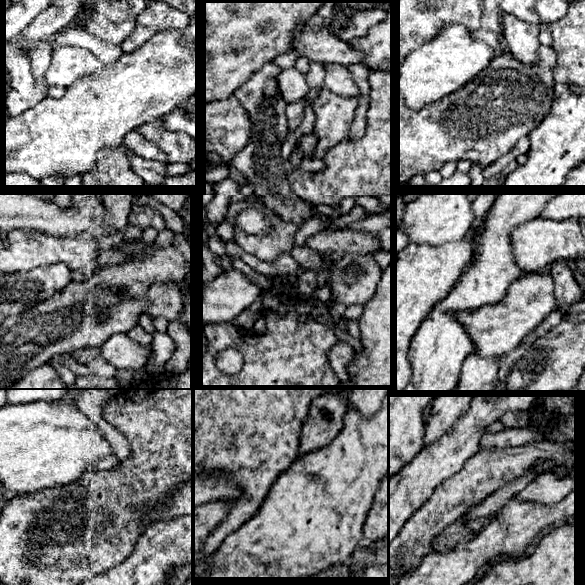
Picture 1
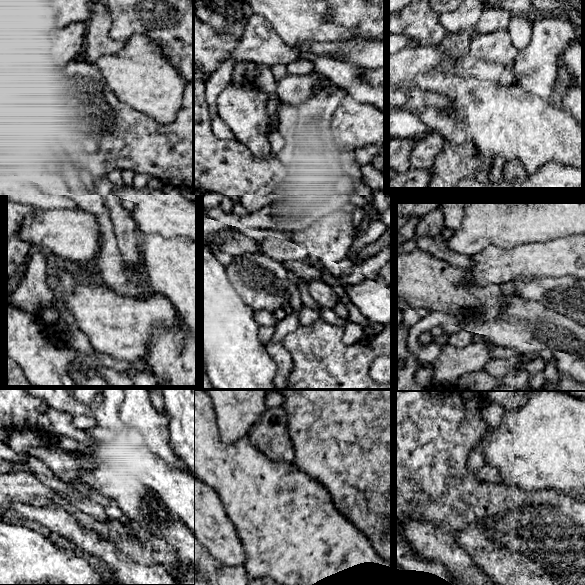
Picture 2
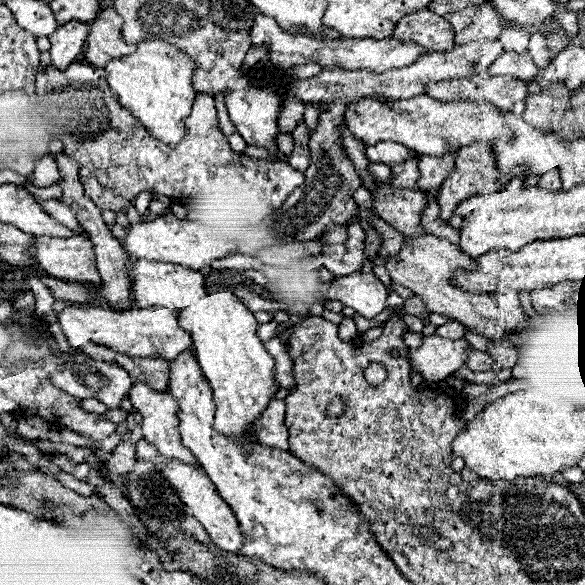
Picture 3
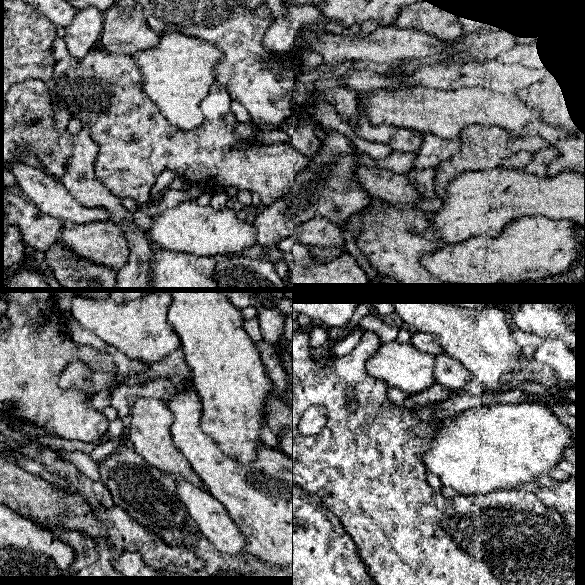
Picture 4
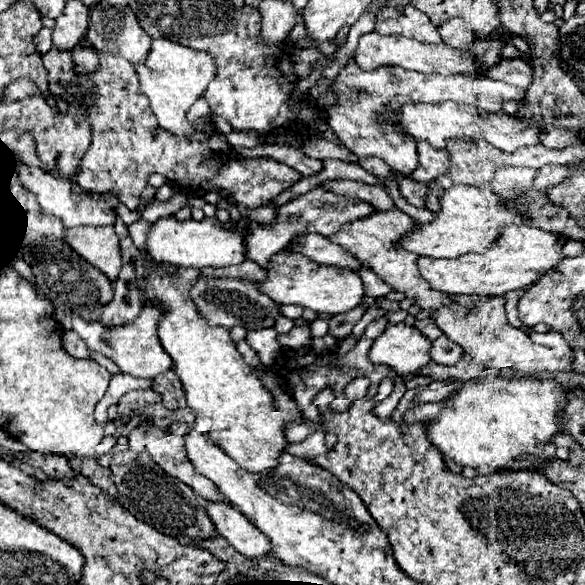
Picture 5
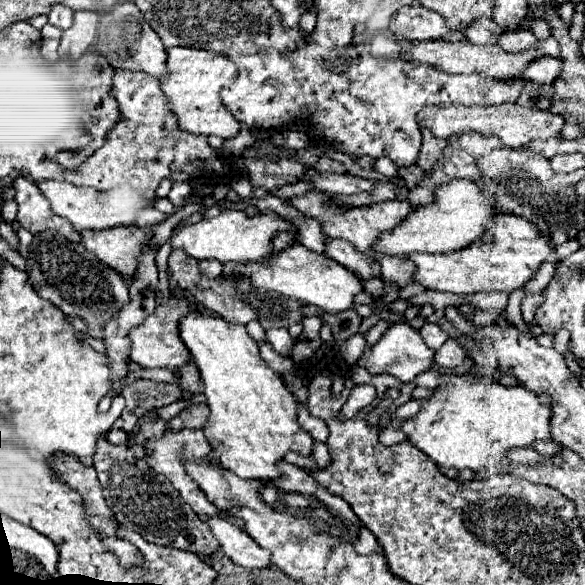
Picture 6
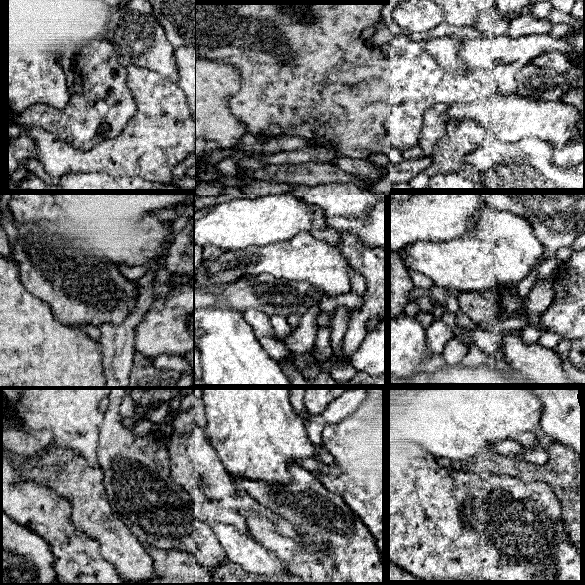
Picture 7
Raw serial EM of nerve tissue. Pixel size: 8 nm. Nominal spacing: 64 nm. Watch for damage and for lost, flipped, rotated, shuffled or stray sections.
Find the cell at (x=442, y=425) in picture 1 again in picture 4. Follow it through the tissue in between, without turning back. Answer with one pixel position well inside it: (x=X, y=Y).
(x=150, y=433)

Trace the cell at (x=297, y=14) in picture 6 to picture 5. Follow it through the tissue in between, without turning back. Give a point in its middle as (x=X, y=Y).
(x=278, y=20)

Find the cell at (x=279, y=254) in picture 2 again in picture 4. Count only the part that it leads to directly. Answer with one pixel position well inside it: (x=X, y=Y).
(x=319, y=231)

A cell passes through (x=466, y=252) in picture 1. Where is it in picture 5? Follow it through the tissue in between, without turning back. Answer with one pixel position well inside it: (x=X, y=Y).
(x=232, y=410)

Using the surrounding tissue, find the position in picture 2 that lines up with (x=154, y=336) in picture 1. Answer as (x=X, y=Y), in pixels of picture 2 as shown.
(x=446, y=343)

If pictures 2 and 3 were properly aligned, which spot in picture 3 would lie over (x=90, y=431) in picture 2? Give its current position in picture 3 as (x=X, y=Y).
(x=92, y=414)

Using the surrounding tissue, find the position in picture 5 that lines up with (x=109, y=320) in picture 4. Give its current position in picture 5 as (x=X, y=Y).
(x=102, y=334)

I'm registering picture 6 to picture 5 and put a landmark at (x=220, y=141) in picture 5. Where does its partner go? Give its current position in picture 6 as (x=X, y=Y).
(x=234, y=137)

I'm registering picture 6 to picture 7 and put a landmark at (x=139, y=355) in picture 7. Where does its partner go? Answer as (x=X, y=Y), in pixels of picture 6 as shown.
(x=140, y=365)

